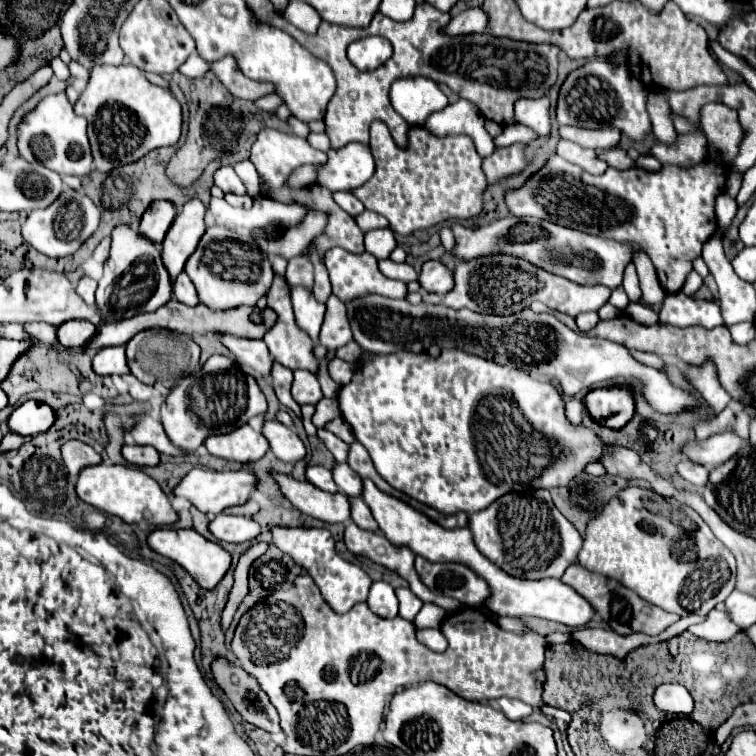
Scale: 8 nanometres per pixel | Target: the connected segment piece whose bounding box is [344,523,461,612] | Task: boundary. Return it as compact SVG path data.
M350 523L350 525L346 527L346 531L344 531L344 543L346 543L348 551L352 551L354 555L364 555L364 557L372 559L374 563L378 563L378 565L382 565L382 567L386 567L386 569L396 571L400 577L404 577L404 579L410 583L412 592L423 602L435 603L451 612L456 611L461 607L461 603L458 600L452 599L451 597L444 597L444 595L436 595L436 593L432 593L422 581L418 581L418 573L416 573L416 569L414 569L414 557L416 557L416 555L414 555L410 549L394 547L384 535L380 535L380 533L372 533L372 531L362 531L362 529L356 527L354 523Z

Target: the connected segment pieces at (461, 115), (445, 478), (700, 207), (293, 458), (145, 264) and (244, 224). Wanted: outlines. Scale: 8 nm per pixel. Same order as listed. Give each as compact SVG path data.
M460 99L458 103L448 105L438 113L432 113L426 119L424 129L428 129L436 137L468 135L474 141L476 151L482 159L492 155L496 149L494 139L484 129L484 115L480 113L480 109L476 109L476 105L472 105L472 101L466 99Z
M450 349L448 353L440 353L438 357L428 357L424 353L394 353L394 355L372 355L370 361L358 363L356 373L352 377L352 381L344 387L340 387L338 391L338 403L340 403L340 411L342 411L342 419L346 423L350 423L352 433L356 437L356 441L360 441L366 451L370 453L376 471L398 491L410 495L412 499L440 511L440 513L448 513L454 515L458 511L466 511L468 515L486 509L492 501L496 501L498 497L502 497L508 491L520 491L520 485L526 485L530 489L552 489L552 487L560 487L560 485L568 485L568 481L572 481L578 473L582 473L586 463L592 463L600 457L602 453L602 445L604 441L596 437L594 431L588 429L578 429L572 427L566 417L564 417L564 401L558 393L558 389L554 389L548 381L530 377L528 373L520 371L520 369L512 369L512 365L496 365L494 361L484 361L480 357L472 357L468 353L460 353L456 349Z
M552 155L546 159L544 167L536 171L522 187L510 189L504 193L506 207L514 217L540 217L552 221L562 227L570 227L576 231L584 231L588 235L612 239L612 241L626 241L634 243L648 253L652 259L660 285L666 293L678 293L692 271L692 259L700 255L702 245L714 235L716 231L716 217L714 217L714 199L724 191L728 169L720 169L720 165L712 165L712 161L704 161L692 169L678 169L674 165L664 165L662 171L652 173L644 169L626 169L618 171L608 167L602 175L590 175L582 171L578 165L568 163L566 159Z
M266 421L262 427L262 435L268 439L270 449L274 451L274 455L280 461L286 463L298 463L306 457L306 447L300 441L300 437L290 431L288 427L284 427L278 421Z
M120 225L112 233L110 257L104 263L102 279L96 289L96 307L104 321L122 321L140 313L150 313L170 301L172 285L168 281L168 273L160 261L160 245L152 245L144 241L126 225Z
M256 197L252 209L234 209L224 199L212 199L210 201L210 213L216 219L216 223L230 227L230 229L256 229L256 227L268 227L274 223L284 225L286 229L292 229L304 221L308 209L302 205L280 203L272 201L268 197Z

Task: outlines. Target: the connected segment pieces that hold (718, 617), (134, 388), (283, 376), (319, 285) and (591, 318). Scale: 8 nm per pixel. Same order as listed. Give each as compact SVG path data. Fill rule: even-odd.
M712 609L706 617L706 621L698 623L698 625L692 625L688 627L688 631L700 639L706 639L706 641L714 641L714 643L724 643L724 641L730 641L740 629L736 627L736 623L722 611L716 611Z
M124 375L122 379L124 379L124 383L128 385L128 393L130 393L132 399L136 399L136 401L148 401L148 399L160 395L160 389L158 389L158 387L148 387L148 385L140 383L134 375Z
M274 363L272 367L272 379L274 379L274 391L276 391L276 397L288 407L292 409L294 413L301 419L301 406L296 405L296 401L290 397L290 385L292 385L292 371L286 369L284 365L280 363Z
M315 247L310 249L310 260L314 266L314 275L316 275L316 283L314 283L314 297L320 303L326 303L326 299L330 297L330 279L328 279L328 271L324 264L321 263L316 253Z
M582 313L582 315L576 315L576 325L580 327L580 331L590 331L598 321L600 321L598 313Z

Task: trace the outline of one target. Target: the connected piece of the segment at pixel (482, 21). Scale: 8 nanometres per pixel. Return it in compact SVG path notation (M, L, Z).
M468 9L458 17L450 19L450 23L442 29L442 33L456 37L456 35L484 33L484 29L486 29L486 15L482 13L482 9Z

